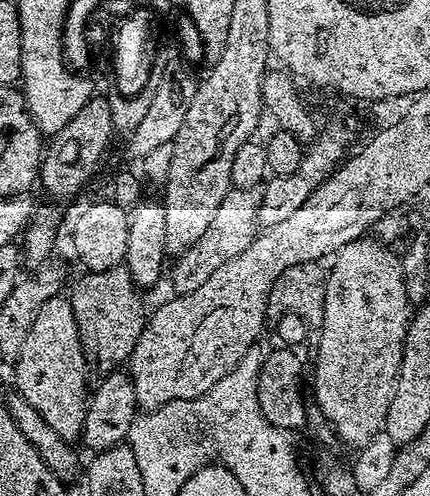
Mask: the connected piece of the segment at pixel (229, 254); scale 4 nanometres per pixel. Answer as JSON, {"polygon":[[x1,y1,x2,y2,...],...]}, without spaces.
{"polygon":[[232,189,227,192,221,205,217,205,217,213,213,213,213,221,209,221,209,229,205,229,205,233,201,233,201,237,195,244,174,260,175,268,172,271,170,268,169,279,171,275,171,287,175,295,193,293,193,289,198,289,200,285,205,285,205,281,209,281,209,273,221,269,225,261,233,261,237,253,245,253,245,249,257,234,255,218,259,207,259,196,258,190]]}

